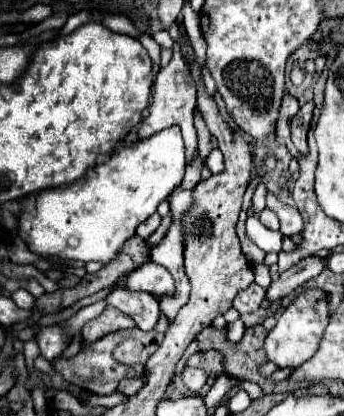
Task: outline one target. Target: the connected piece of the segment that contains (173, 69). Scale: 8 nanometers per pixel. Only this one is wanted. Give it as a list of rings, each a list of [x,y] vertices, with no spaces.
[[[174,44],[174,56],[170,60],[168,66],[164,66],[154,80],[154,94],[152,94],[152,104],[150,104],[150,114],[144,118],[144,122],[138,128],[138,138],[150,138],[154,134],[158,134],[164,128],[170,126],[180,126],[182,130],[182,138],[184,138],[184,146],[186,146],[186,164],[190,164],[198,152],[198,144],[196,144],[196,130],[192,124],[192,114],[194,114],[194,106],[196,106],[196,90],[194,90],[194,80],[190,78],[188,72],[188,64],[184,62],[182,54],[180,54],[180,46]]]

